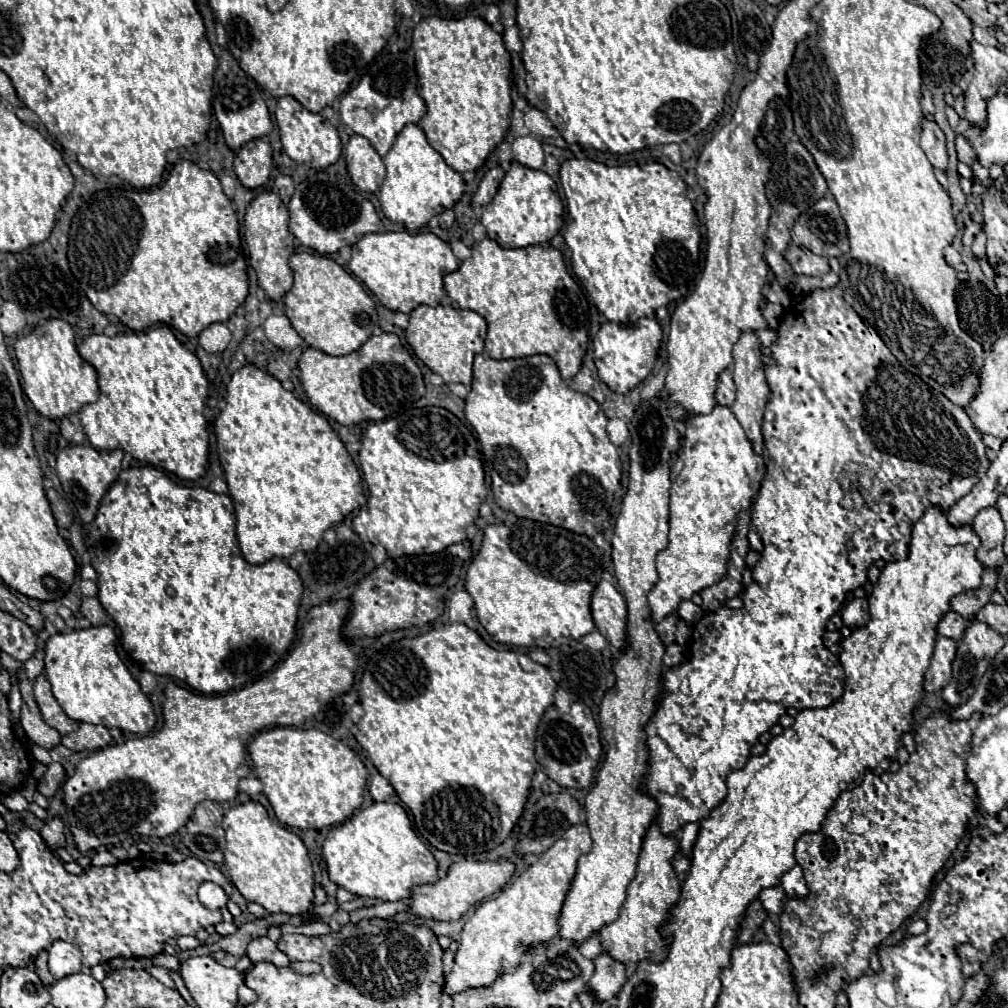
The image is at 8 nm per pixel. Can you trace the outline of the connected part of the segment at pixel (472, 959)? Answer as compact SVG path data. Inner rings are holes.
M575 824L571 826L547 852L543 852L541 860L537 860L535 864L531 864L527 868L527 872L523 872L519 878L515 878L511 882L511 886L503 888L497 896L485 900L483 904L479 904L479 908L473 912L473 916L467 920L467 924L463 926L461 932L461 942L459 948L455 952L455 964L453 970L445 976L445 994L455 996L467 988L481 988L481 986L491 986L501 974L505 974L509 968L515 968L521 964L523 956L537 944L545 944L551 938L555 938L559 934L559 914L561 914L561 906L565 902L565 894L571 888L573 876L575 876L575 866L577 866L577 858L581 854L587 854L591 850L591 838L589 838L589 830L585 824Z

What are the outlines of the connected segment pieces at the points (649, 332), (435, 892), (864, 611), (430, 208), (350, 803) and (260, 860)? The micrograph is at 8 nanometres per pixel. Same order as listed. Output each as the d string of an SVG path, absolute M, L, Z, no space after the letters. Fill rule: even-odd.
M639 318L631 326L605 322L599 328L597 336L592 338L595 366L597 366L597 372L599 372L599 378L613 392L619 392L619 394L631 392L651 372L651 368L653 368L653 364L657 360L657 352L659 352L661 340L663 340L661 326L655 320L651 320L651 318Z
M471 858L462 859L451 864L445 878L435 884L423 884L413 888L409 910L421 918L437 918L437 920L459 920L471 906L481 902L483 898L501 890L509 878L515 874L515 864L501 858L501 860L475 861Z
M855 598L851 602L845 604L845 608L841 610L841 618L845 622L847 628L855 630L859 626L865 626L869 622L869 604L865 598Z
M407 124L395 138L393 148L383 158L387 176L379 190L379 204L383 214L391 222L405 224L407 230L415 232L429 222L429 218L453 208L463 196L465 182L457 170L445 164L443 156L433 150L425 138L425 132L417 124Z
M285 726L263 730L251 740L249 754L255 764L257 778L263 782L263 794L273 806L277 820L291 828L321 830L327 826L341 824L363 802L363 790L369 778L365 764L349 746L345 746L343 742L331 738L321 730L303 730L303 728L285 728Z
M245 802L239 806L233 806L225 812L223 822L221 822L223 830L225 830L225 838L227 838L227 848L225 848L225 866L227 872L233 880L233 884L237 886L237 890L249 900L249 902L257 902L261 904L267 912L275 914L275 912L285 912L285 914L307 914L311 904L313 904L313 868L311 868L311 860L307 854L307 848L303 844L303 840L283 828L279 822L275 822L267 810L259 804L259 802Z

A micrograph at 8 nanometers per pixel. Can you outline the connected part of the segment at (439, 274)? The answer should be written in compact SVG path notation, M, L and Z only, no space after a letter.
M375 232L365 234L353 246L353 258L349 262L349 270L365 282L365 286L395 312L409 314L419 304L437 306L445 296L443 276L455 272L459 268L459 260L451 252L449 244L437 238L431 232Z

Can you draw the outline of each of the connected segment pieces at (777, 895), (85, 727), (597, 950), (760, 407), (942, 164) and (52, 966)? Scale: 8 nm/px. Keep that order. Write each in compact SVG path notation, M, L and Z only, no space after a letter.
M773 886L761 892L761 902L767 912L771 914L781 914L783 912L783 902L785 902L785 890L781 886Z
M79 724L77 730L63 736L63 746L71 748L73 752L95 752L105 748L111 742L109 728L95 726L95 724Z
M595 932L591 938L587 938L587 942L583 942L583 946L579 948L581 950L581 954L585 956L585 958L597 958L599 954L601 954L601 950L603 950L603 946L601 946L601 938L599 938L599 932Z
M747 330L739 336L739 342L733 346L733 358L735 358L735 366L733 366L733 374L735 374L735 384L737 384L737 400L731 406L733 414L737 416L739 424L743 426L747 438L753 442L753 448L757 454L763 454L763 434L761 434L761 422L763 422L763 412L765 412L765 404L769 398L769 386L765 380L765 366L761 362L761 344L757 340L757 336Z
M923 120L921 132L921 148L927 154L929 162L941 172L947 170L947 150L945 150L945 134L943 130L929 120Z
M57 940L49 948L49 970L57 980L67 974L77 974L81 970L81 950L75 944Z

